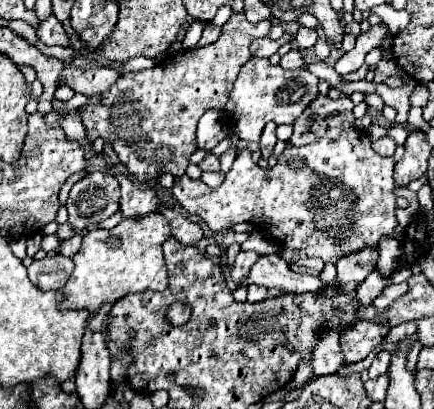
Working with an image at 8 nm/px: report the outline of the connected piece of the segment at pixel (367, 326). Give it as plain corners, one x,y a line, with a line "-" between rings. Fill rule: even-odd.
359,321
355,323
355,329
347,329
347,333
341,333
339,343
345,363
351,365
365,359
389,333
389,329
391,327
377,321

